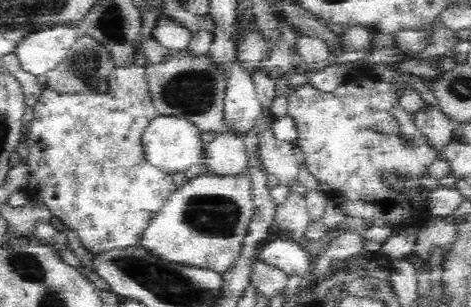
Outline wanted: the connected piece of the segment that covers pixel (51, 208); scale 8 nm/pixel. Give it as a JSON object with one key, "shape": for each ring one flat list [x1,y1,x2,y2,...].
{"shape":[[137,63,117,65,109,73,107,86,109,88,103,93,99,93,96,89,60,93,45,86,41,91,39,100,33,105,33,120,31,120,31,126,27,135,29,154,24,160,24,163,29,166,30,170,29,182,25,187,29,200,41,205,46,213,53,213,66,227,72,229,81,240,83,247,91,254,105,252,105,250,111,250,111,248,137,246,137,242,143,238,143,230,149,224,149,220,155,216,155,212,161,210,162,202,177,188,175,183,173,183,171,173,166,173,157,167,151,166,146,161,144,150,142,150,142,130,153,117,157,116,157,111,151,98,151,91,149,91,146,67]]}

